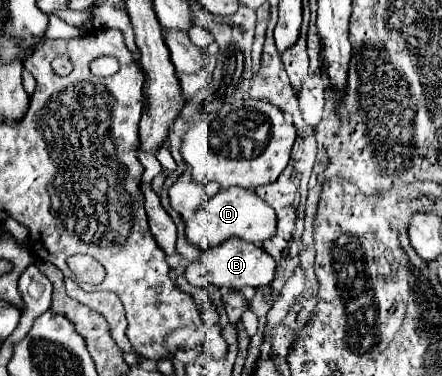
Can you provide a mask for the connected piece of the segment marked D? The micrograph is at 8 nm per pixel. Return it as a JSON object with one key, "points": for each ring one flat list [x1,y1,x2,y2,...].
{"points":[[229,187,229,189,221,189,215,197,205,201,201,209,197,209,195,217,187,221,185,235,193,245,201,249,209,249,209,247,217,247,229,237,239,237,243,241,263,245,263,241,271,239,275,231,277,231,277,215,273,207,269,207,255,191,243,187]]}

